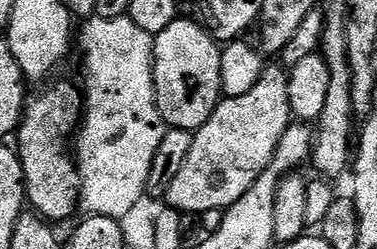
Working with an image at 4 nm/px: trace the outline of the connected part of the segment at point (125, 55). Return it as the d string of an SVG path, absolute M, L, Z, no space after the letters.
M91 16L84 22L77 30L77 50L83 53L85 109L73 142L79 167L78 209L87 216L123 220L145 198L153 156L169 129L155 99L155 40L126 16Z

